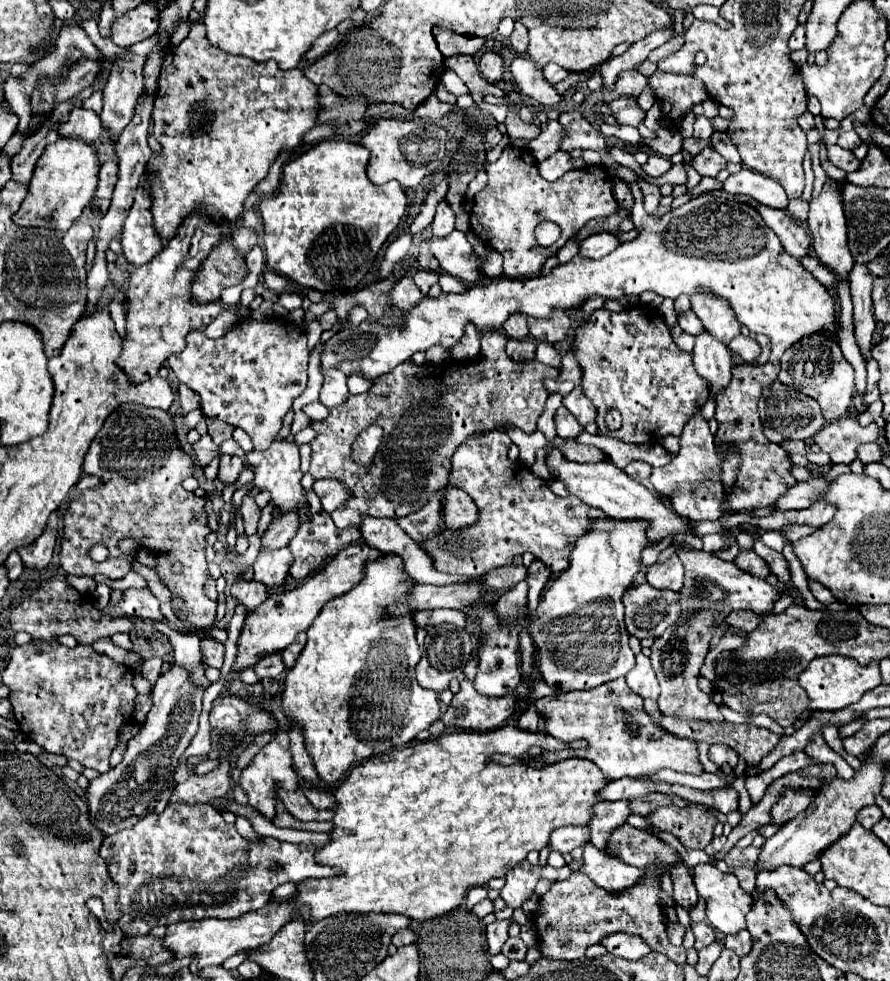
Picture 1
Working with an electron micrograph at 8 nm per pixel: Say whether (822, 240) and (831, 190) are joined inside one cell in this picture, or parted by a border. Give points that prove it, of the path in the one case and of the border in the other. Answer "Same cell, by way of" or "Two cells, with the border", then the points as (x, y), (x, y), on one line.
Same cell, by way of (832, 234)

